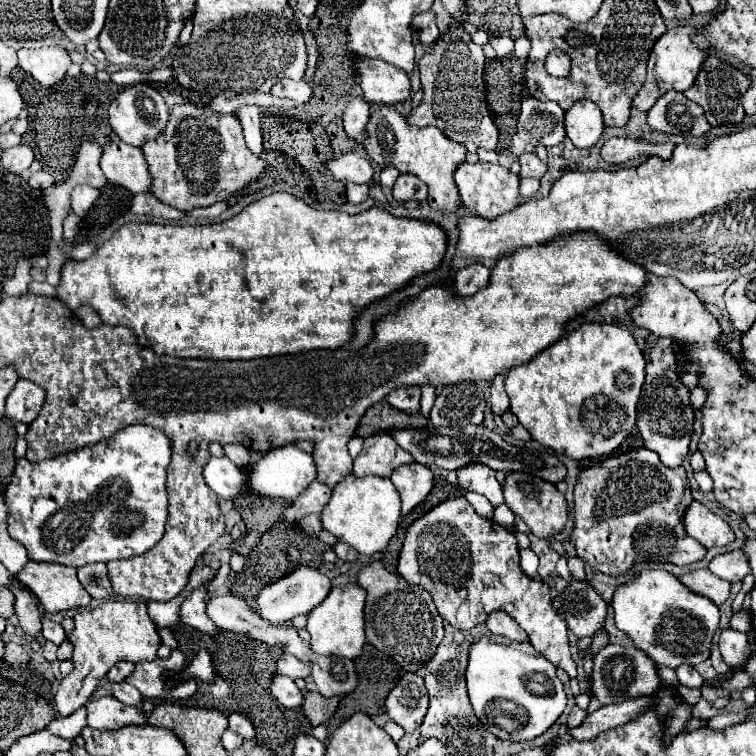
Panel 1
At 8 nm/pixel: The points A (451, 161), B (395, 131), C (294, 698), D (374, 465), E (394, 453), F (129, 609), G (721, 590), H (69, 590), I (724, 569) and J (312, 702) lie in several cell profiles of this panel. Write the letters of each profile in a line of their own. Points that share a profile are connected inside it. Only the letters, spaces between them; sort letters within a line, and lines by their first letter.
A B
C
D E
F
G
H
I
J

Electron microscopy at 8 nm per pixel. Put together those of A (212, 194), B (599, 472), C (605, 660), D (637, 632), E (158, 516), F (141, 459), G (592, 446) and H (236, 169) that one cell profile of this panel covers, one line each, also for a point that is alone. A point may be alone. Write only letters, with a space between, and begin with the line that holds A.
A H
B
C
D
E F
G

